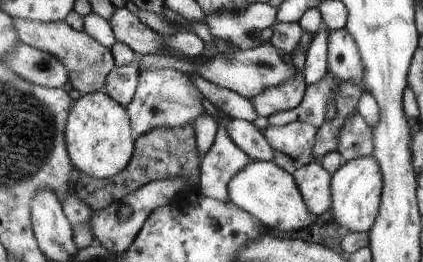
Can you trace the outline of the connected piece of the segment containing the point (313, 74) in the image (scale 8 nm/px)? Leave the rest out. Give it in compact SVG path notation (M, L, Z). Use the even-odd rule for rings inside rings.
M323 27L313 37L313 41L305 53L305 59L303 59L303 81L305 81L305 85L319 83L319 79L323 79L323 75L327 73L327 61L329 61L327 33L329 33L329 29Z

